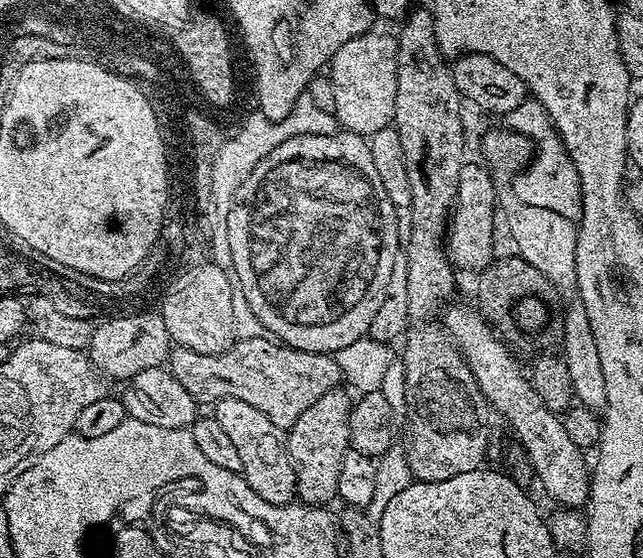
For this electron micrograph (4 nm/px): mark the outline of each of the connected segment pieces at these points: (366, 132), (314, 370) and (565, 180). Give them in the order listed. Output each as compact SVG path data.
M371 30L346 42L332 56L330 75L334 86L334 116L340 119L339 127L343 131L356 132L367 138L393 123L396 42L391 35L383 36L377 30Z
M263 336L262 338L250 338L249 340L237 339L228 352L215 356L214 354L198 354L189 348L173 347L168 353L167 367L172 376L182 382L186 394L190 394L201 405L215 405L222 398L239 398L241 402L247 402L257 410L262 410L274 426L285 430L298 422L298 417L313 404L322 398L330 390L341 387L342 377L338 364L332 354L327 352L307 352L297 348L289 348L287 344L277 342L275 339Z
M529 98L514 110L505 113L504 120L506 120L504 124L507 129L527 136L537 145L546 142L548 150L548 152L537 151L527 168L514 177L510 184L511 195L528 206L543 207L556 214L562 214L563 217L570 218L573 222L579 221L581 216L580 176L571 158L564 151L552 120L545 113L545 108L535 98Z

